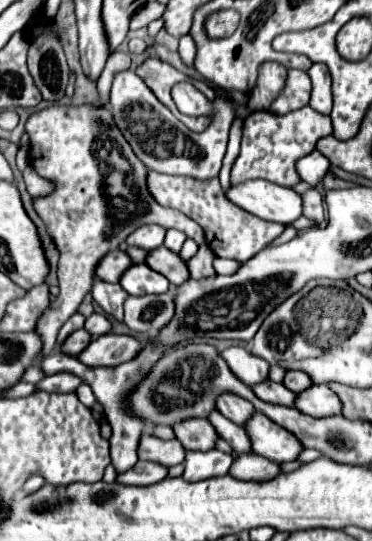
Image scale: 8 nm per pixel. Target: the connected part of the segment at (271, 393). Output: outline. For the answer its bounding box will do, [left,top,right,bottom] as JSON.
[252,381,296,407]

